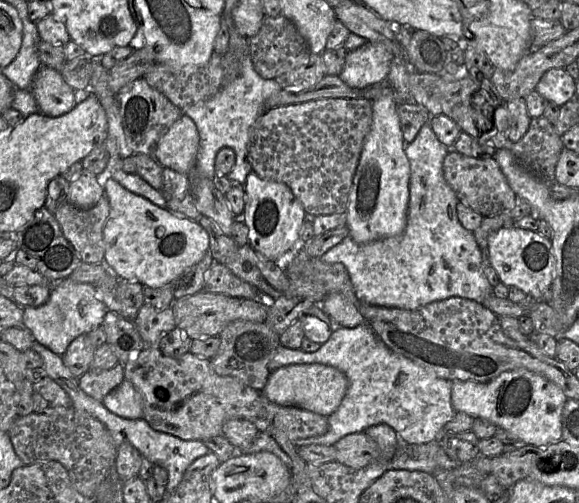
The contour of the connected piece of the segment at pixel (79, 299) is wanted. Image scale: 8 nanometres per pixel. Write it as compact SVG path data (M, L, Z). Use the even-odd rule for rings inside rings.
M65 278L54 283L50 288L48 301L38 307L23 308L23 327L29 330L34 339L62 356L69 344L78 336L88 334L102 325L104 317L109 310L99 300L95 287L88 283L77 283Z

